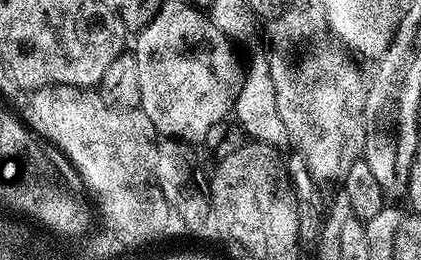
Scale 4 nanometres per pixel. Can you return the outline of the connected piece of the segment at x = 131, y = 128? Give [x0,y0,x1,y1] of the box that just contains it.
[29,85,172,241]

